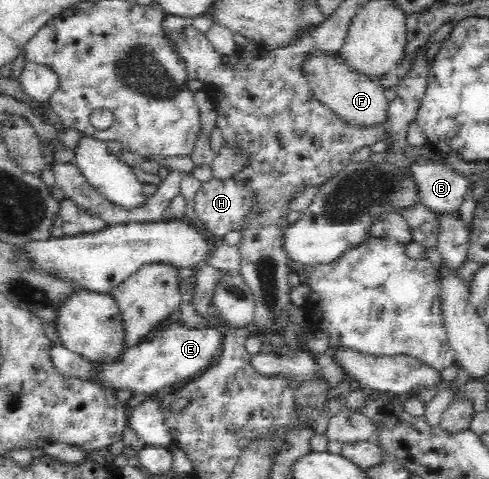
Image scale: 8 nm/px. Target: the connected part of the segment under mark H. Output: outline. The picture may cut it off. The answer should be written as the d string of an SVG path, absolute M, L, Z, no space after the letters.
M211 178L200 185L191 205L207 231L223 238L241 227L241 219L251 207L251 192L233 178Z

